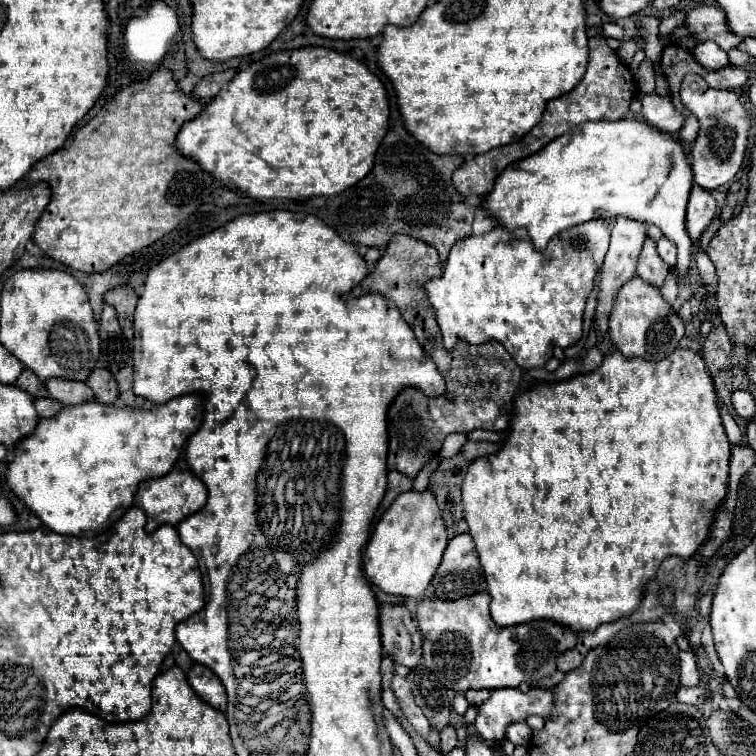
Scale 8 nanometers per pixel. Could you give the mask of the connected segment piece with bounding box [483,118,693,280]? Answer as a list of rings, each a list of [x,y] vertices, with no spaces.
[[[639,118],[597,120],[579,124],[533,156],[505,168],[505,172],[501,172],[495,180],[493,190],[485,196],[483,208],[489,210],[497,218],[499,226],[507,230],[525,228],[537,250],[543,250],[555,234],[593,218],[625,216],[631,220],[655,224],[677,246],[675,270],[677,280],[681,280],[691,264],[691,240],[685,232],[685,208],[691,186],[693,172],[687,160],[685,144],[681,144],[681,140],[675,140],[675,136],[661,132]]]

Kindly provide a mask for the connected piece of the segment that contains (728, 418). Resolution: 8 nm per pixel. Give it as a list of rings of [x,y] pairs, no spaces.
[[[719,402],[719,410],[721,410],[721,418],[723,418],[723,426],[725,426],[725,432],[729,436],[729,442],[731,446],[739,446],[743,442],[743,436],[741,436],[741,430],[737,426],[737,422],[733,420],[733,416],[729,414],[729,410],[723,406],[723,402]]]

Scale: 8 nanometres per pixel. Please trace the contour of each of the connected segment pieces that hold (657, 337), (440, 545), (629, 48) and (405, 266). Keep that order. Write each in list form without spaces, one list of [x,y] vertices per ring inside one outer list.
[[[639,276],[623,284],[609,318],[609,338],[615,350],[619,350],[625,358],[639,356],[649,362],[659,362],[679,346],[683,334],[685,334],[685,326],[681,318],[661,298],[657,288],[645,284]]]
[[[429,488],[423,492],[403,492],[381,516],[371,534],[371,540],[363,554],[365,576],[371,584],[379,586],[387,594],[421,598],[441,564],[447,542],[447,528],[433,492]]]
[[[627,40],[627,42],[621,42],[621,48],[617,50],[617,56],[629,66],[631,64],[631,58],[633,54],[639,50],[639,44],[635,40]]]
[[[395,234],[387,246],[385,256],[375,264],[375,270],[353,290],[353,294],[361,296],[361,294],[369,294],[369,292],[379,292],[379,294],[387,296],[389,300],[393,300],[399,310],[407,310],[407,308],[415,308],[415,306],[431,306],[427,296],[419,296],[419,290],[423,288],[423,284],[427,280],[439,278],[441,274],[443,274],[443,264],[433,246],[429,246],[421,240],[415,240],[411,236]]]

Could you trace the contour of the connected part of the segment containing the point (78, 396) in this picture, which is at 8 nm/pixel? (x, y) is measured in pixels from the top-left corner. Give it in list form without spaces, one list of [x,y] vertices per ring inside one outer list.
[[[47,380],[45,388],[49,396],[55,400],[67,404],[67,406],[77,406],[83,402],[93,402],[95,394],[85,382],[73,382],[73,380]]]

